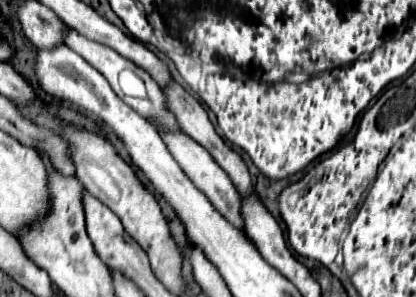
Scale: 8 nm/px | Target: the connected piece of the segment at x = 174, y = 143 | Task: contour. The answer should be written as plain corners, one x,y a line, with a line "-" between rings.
162,133
164,143
168,145
172,157
178,161
178,165
182,167
182,171
192,179
192,183
208,197
208,201
216,207
216,211
220,211
226,221
230,221
234,227
238,227
244,233
244,223
240,223
240,193
236,191
232,179
222,171
222,167
218,167
218,163
212,159
212,155
198,145
194,139
190,139
184,133

